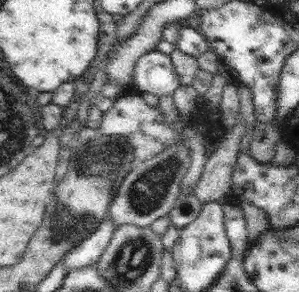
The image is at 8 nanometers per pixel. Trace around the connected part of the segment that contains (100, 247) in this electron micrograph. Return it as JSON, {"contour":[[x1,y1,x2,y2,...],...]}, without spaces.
{"contour":[[107,217,93,233,69,250,63,259,68,273,97,264,109,245,115,228,115,222]]}

